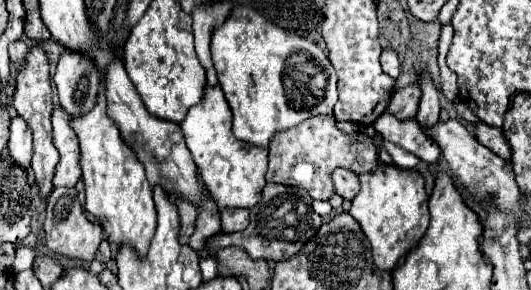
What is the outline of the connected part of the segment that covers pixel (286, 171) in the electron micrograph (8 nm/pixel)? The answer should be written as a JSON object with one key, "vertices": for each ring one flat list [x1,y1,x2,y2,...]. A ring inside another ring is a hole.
{"vertices":[[310,116,304,122,300,122,298,126,274,134,274,138,270,142,270,166,266,172,266,180,276,182,276,184,298,186,298,188,304,188,316,200,328,200,334,194,332,178,330,178,334,168,342,166,342,168,348,168,348,170,360,174,360,172,370,172,372,168,376,168,376,164,378,164,378,148,372,138,368,138,362,132,354,134,354,136,340,132,336,128,334,116]]}

